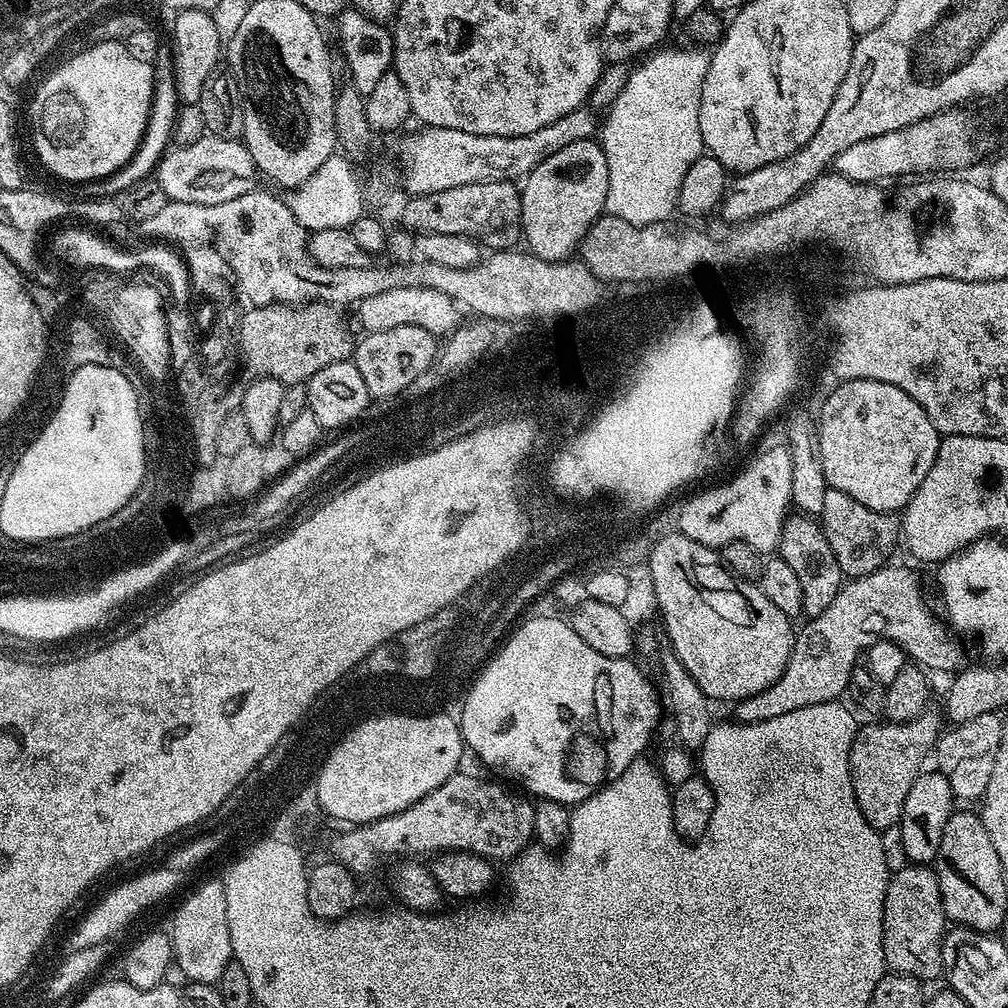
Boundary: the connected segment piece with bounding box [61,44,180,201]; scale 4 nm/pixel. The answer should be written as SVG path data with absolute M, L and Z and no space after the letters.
M164 44L164 47L159 50L156 60L154 59L152 92L152 106L148 113L148 124L144 129L144 136L135 155L132 156L132 159L130 159L123 168L103 181L87 181L82 183L65 181L61 185L61 187L63 187L61 195L65 199L80 201L105 199L107 196L118 196L153 171L153 168L157 165L158 161L160 161L171 143L175 131L176 114L180 106L177 98L172 51L171 47L166 44Z

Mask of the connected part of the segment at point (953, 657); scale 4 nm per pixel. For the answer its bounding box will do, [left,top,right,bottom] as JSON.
[735,566,964,724]

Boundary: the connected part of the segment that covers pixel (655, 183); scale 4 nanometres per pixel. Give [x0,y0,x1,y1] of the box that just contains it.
[602,46,709,226]

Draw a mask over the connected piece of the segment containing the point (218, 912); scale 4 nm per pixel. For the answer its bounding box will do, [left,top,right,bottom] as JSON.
[172,879,232,984]

